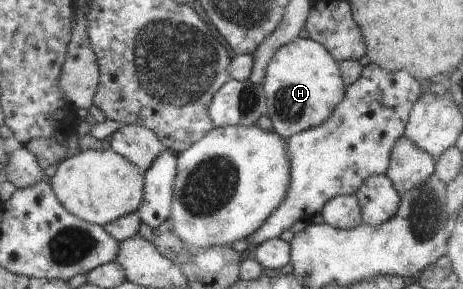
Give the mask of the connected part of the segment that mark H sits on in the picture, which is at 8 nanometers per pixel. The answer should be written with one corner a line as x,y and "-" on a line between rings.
296,37
288,44
281,46
272,56
261,84
267,98
267,116
272,121
274,132
283,139
288,139
296,133
318,126
331,117
334,109
340,104
345,95
345,84
341,77
338,62
319,43
312,39

